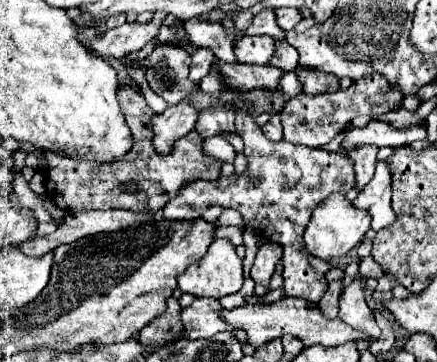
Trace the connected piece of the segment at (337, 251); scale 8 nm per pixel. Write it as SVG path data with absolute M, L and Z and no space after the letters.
M336 194L336 196L330 196L330 200L322 200L318 204L318 208L314 210L314 214L310 218L310 224L304 232L304 244L306 244L306 250L312 256L330 262L330 260L346 256L356 244L360 244L360 240L364 238L364 234L368 230L370 230L368 212L356 210L346 196Z

